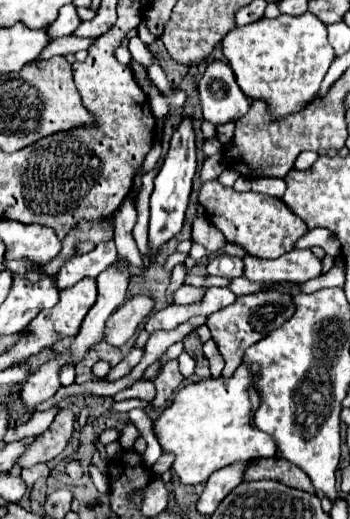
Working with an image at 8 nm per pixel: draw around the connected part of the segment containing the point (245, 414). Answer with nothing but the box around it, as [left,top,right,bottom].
[154,364,276,484]

